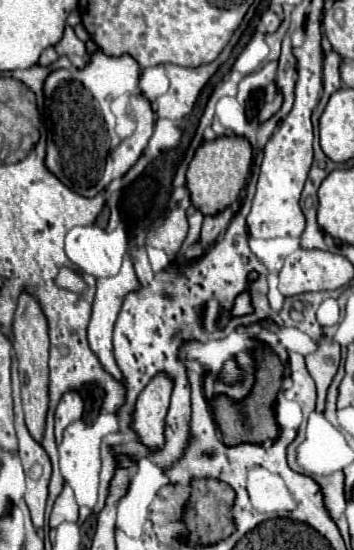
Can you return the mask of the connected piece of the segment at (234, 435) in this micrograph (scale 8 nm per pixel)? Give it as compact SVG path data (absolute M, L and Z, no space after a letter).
M264 348L264 352L256 352L258 360L258 372L256 372L256 384L252 388L252 394L242 402L234 404L226 396L214 398L214 416L218 422L218 428L222 432L222 442L226 446L238 446L238 442L254 442L254 444L264 444L266 440L276 440L278 438L278 424L274 416L274 402L278 398L278 392L282 388L282 376L284 376L284 366L278 360L278 356L270 350Z

